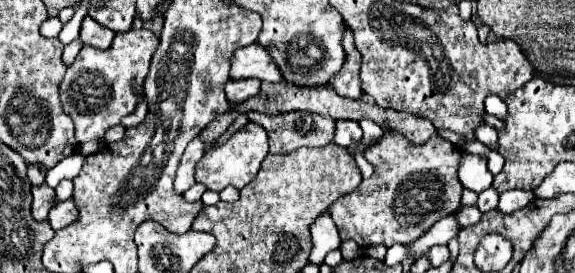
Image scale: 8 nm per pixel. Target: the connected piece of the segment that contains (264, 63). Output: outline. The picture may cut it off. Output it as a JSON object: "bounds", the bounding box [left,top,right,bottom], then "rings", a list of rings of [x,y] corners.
{"bounds":[230,44,282,82],"rings":[[[252,44],[236,50],[236,54],[232,56],[230,78],[234,80],[258,78],[266,82],[280,82],[282,74],[274,64],[272,56],[268,54],[268,50],[262,48],[260,44]]]}

